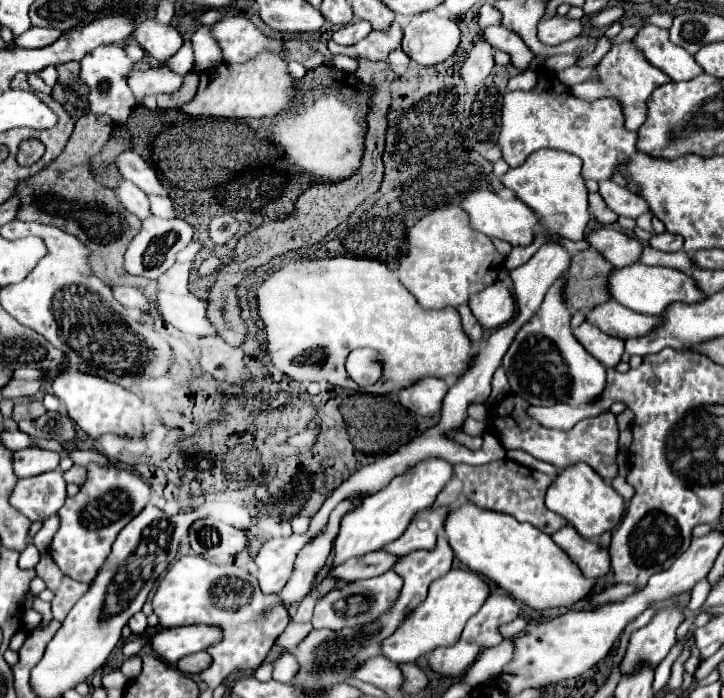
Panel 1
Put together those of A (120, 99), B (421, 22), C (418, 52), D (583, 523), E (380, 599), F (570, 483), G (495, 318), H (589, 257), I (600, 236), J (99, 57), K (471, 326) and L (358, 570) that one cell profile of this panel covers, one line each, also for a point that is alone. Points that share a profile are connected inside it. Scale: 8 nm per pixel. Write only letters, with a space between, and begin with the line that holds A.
A J
B C
D F
E
G
H
I
K
L

